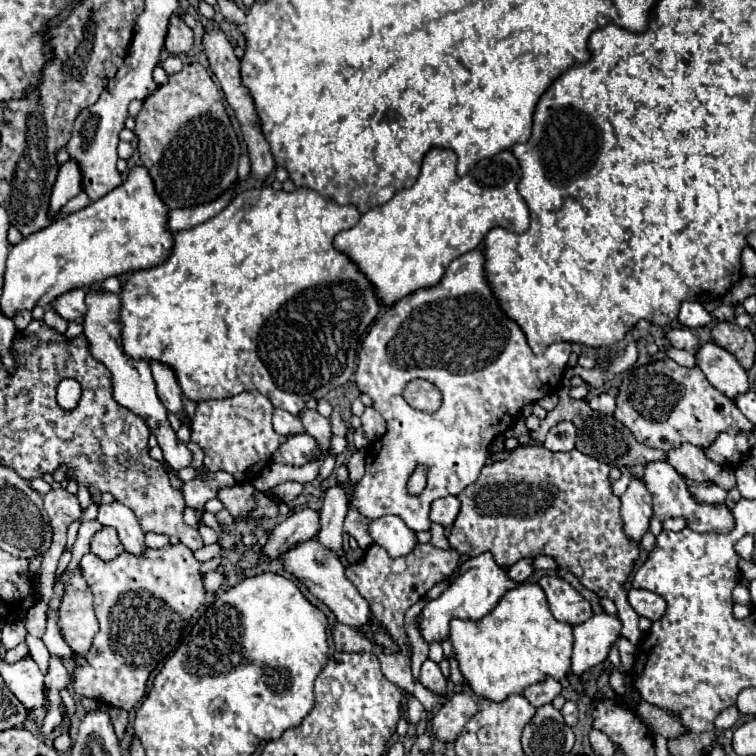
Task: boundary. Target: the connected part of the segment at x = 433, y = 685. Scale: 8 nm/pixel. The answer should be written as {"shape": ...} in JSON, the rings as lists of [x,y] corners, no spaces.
{"shape":[[[430,658],[424,660],[424,664],[422,664],[420,684],[424,684],[428,690],[438,692],[438,694],[444,694],[444,692],[446,692],[446,678],[444,678],[444,674],[440,672],[438,664],[432,662]]]}

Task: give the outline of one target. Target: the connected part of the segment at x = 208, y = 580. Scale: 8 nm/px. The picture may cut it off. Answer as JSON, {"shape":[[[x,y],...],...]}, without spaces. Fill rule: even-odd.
{"shape":[[[210,570],[210,572],[204,574],[204,586],[206,586],[206,590],[210,590],[210,592],[216,592],[216,590],[222,586],[222,582],[224,582],[224,578],[222,578],[222,574],[218,574],[216,570]]]}

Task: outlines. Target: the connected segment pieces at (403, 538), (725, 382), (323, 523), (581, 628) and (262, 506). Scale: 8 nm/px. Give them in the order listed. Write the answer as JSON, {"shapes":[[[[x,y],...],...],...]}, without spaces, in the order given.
{"shapes":[[[[382,516],[378,520],[372,520],[368,530],[372,540],[382,546],[392,558],[406,556],[418,544],[416,532],[410,530],[398,516]]],[[[708,342],[700,348],[696,360],[708,382],[730,400],[748,392],[748,374],[728,350]]],[[[328,488],[324,496],[324,506],[320,512],[320,532],[318,540],[334,556],[342,556],[342,522],[348,512],[348,498],[344,488]]],[[[606,612],[594,614],[586,622],[574,626],[572,672],[580,676],[582,672],[602,664],[618,636],[620,636],[620,620],[608,616]]],[[[258,492],[256,494],[256,508],[252,512],[248,512],[248,518],[254,518],[254,520],[264,520],[264,518],[276,518],[278,516],[278,502],[276,498],[264,494],[264,492]]]]}

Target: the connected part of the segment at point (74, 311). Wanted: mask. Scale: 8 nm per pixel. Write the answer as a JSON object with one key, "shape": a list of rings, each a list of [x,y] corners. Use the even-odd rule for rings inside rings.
{"shape":[[[76,288],[72,292],[66,292],[62,296],[58,296],[52,304],[52,308],[64,318],[64,320],[82,320],[84,312],[86,312],[86,304],[84,304],[84,296],[86,290],[84,288]]]}

